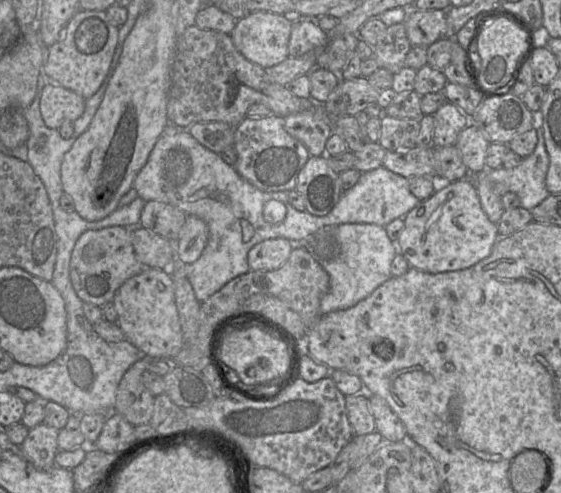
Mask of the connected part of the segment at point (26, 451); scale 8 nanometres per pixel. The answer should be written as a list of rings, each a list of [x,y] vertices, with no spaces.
[[[44,423],[29,429],[20,447],[25,459],[36,469],[46,471],[54,467],[55,456],[58,453],[58,432],[59,430]]]

